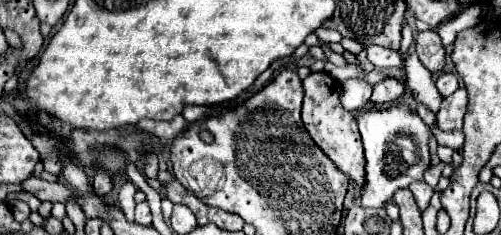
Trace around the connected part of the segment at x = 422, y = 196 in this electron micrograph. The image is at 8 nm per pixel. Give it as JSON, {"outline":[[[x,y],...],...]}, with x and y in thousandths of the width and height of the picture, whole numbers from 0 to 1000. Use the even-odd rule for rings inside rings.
{"outline":[[[830,770],[830,779],[818,787],[818,813],[822,813],[822,830],[826,830],[826,855],[830,855],[834,889],[846,898],[846,889],[854,881],[858,838],[862,838],[862,804],[858,804],[846,770]]]}

